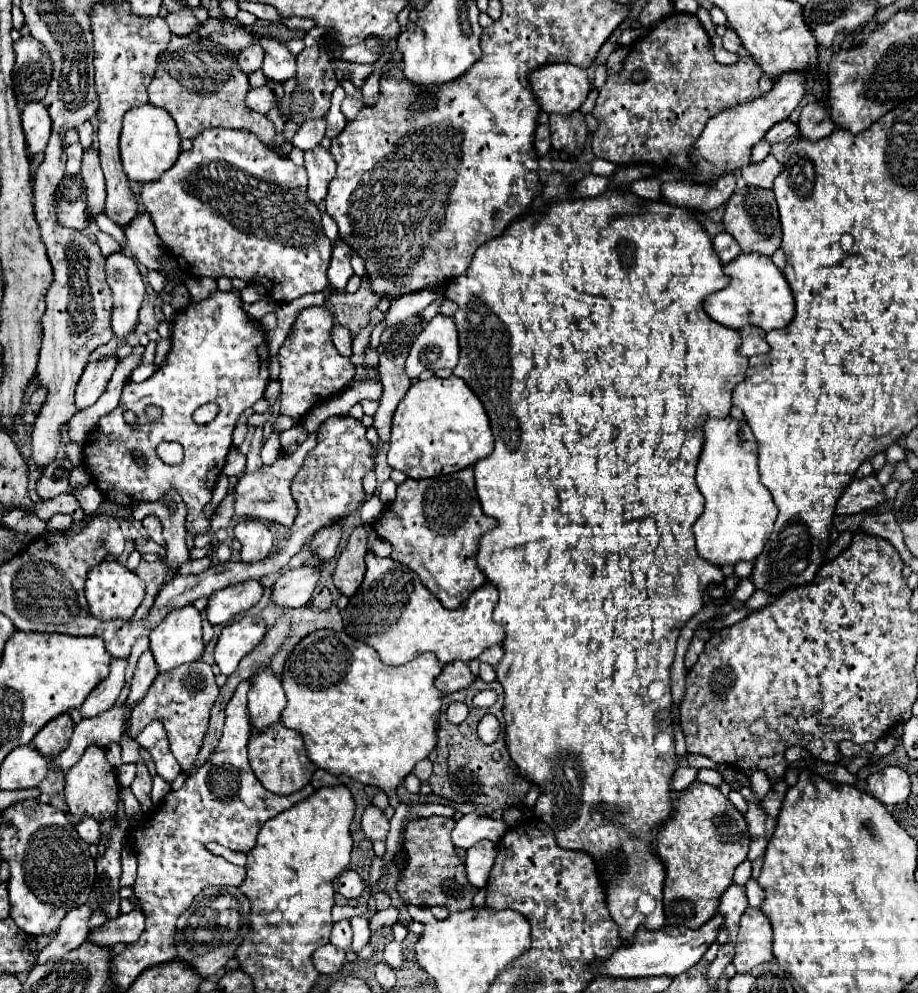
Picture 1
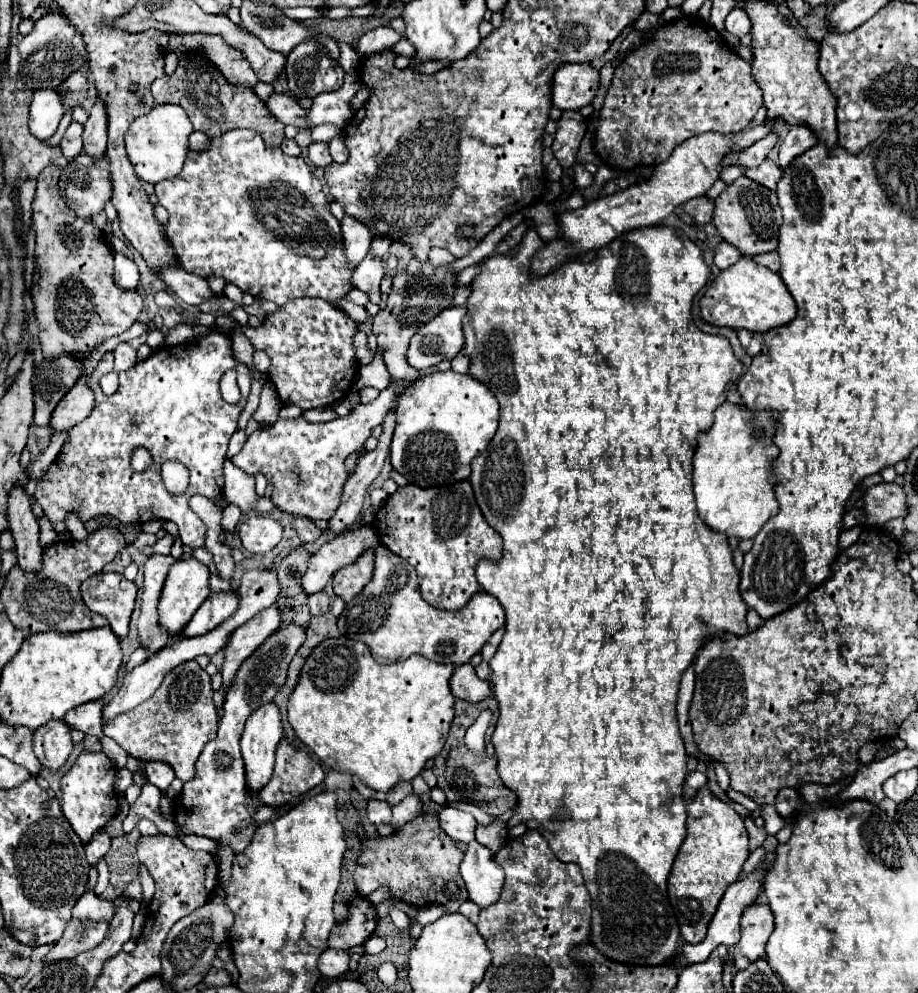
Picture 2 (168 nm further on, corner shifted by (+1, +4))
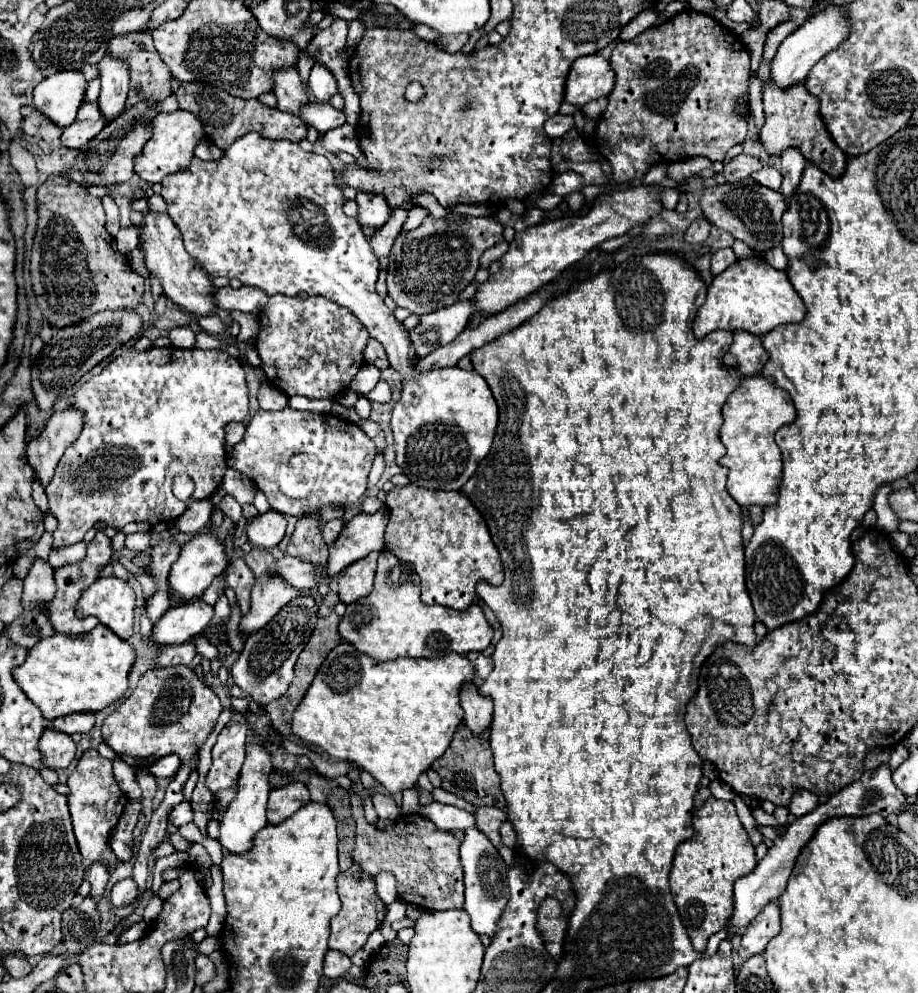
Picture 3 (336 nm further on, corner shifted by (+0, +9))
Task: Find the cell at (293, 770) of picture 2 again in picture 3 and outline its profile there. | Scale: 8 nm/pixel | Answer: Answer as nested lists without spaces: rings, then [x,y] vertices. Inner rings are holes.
[[[291,782],[289,786],[273,790],[269,794],[269,804],[267,804],[269,824],[279,824],[287,820],[307,802],[309,802],[309,790],[301,782]]]

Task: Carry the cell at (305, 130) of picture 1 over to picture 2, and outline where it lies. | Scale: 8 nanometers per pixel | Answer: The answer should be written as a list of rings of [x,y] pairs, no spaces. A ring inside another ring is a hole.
[[[345,74],[340,89],[330,91],[330,93],[320,93],[314,99],[314,105],[306,117],[308,131],[324,123],[334,123],[336,127],[344,127],[354,115],[354,111],[350,109],[350,101],[359,88],[360,81],[357,74]]]

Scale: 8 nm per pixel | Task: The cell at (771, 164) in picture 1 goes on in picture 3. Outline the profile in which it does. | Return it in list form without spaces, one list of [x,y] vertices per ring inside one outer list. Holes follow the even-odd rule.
[[[763,166],[759,172],[755,172],[751,176],[757,184],[763,184],[765,188],[771,188],[771,190],[777,190],[781,186],[781,174],[773,168],[773,166]]]

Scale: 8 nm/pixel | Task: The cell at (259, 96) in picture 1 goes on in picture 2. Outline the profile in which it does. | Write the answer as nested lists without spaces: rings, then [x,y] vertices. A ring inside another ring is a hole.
[[[272,93],[266,101],[264,101],[266,109],[270,109],[270,113],[284,125],[294,125],[298,129],[306,127],[306,111],[288,95],[280,95],[280,93]]]

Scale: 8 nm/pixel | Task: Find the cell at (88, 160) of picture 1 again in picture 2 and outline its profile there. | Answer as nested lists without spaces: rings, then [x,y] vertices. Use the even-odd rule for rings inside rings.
[[[98,99],[86,125],[84,125],[84,153],[94,157],[94,161],[98,161],[98,157],[102,157],[106,153],[106,111],[102,107],[102,101]]]

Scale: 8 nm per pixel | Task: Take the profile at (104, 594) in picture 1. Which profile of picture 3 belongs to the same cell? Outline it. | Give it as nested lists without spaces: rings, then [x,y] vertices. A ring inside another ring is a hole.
[[[115,576],[99,578],[83,592],[75,614],[79,618],[95,616],[111,632],[127,640],[133,634],[135,592],[127,582]]]

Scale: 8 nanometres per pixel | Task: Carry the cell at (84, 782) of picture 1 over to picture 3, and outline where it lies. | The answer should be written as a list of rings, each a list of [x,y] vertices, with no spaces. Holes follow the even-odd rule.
[[[87,750],[83,752],[83,756],[79,758],[75,770],[71,772],[69,780],[69,810],[71,810],[71,818],[73,818],[73,832],[77,838],[77,846],[79,852],[83,856],[83,866],[85,866],[85,874],[87,868],[91,864],[95,864],[95,860],[103,860],[103,864],[107,864],[107,870],[113,872],[117,858],[113,854],[113,850],[109,848],[109,836],[119,820],[119,816],[123,814],[125,804],[129,802],[129,798],[121,792],[121,788],[117,786],[115,778],[113,778],[113,764],[111,760],[103,758],[97,750]]]

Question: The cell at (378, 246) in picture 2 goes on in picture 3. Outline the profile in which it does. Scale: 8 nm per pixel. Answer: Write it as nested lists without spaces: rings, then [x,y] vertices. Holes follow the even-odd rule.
[[[411,208],[411,210],[409,210],[409,216],[407,216],[407,222],[403,224],[403,230],[413,230],[413,228],[417,228],[427,214],[429,214],[429,212],[427,212],[425,208]]]

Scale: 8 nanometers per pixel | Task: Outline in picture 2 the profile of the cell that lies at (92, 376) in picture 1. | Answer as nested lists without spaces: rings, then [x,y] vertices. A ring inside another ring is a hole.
[[[82,375],[80,381],[64,395],[64,399],[54,409],[52,429],[64,431],[74,427],[76,423],[80,423],[90,415],[92,407],[94,407],[94,391],[88,385],[88,377]]]

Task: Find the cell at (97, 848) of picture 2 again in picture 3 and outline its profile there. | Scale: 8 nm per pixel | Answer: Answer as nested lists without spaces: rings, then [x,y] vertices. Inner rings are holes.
[[[99,862],[91,864],[87,880],[89,880],[89,884],[91,884],[91,892],[89,892],[89,896],[91,896],[95,902],[99,902],[101,896],[105,894],[105,886],[107,886],[107,880],[109,880],[107,868],[105,868],[103,864],[99,864]]]

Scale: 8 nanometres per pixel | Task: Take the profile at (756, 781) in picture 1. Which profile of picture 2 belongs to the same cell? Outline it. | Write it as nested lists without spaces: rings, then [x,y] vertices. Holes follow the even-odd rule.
[[[770,805],[762,807],[762,819],[764,819],[764,829],[768,835],[776,835],[784,827],[784,819],[778,815],[778,811]]]

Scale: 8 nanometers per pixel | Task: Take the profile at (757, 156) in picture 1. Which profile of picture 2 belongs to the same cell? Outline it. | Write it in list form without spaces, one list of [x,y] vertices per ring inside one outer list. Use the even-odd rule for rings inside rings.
[[[729,166],[727,168],[723,168],[722,173],[720,173],[720,178],[729,185],[740,176],[744,175],[745,171],[746,168],[742,166]]]

